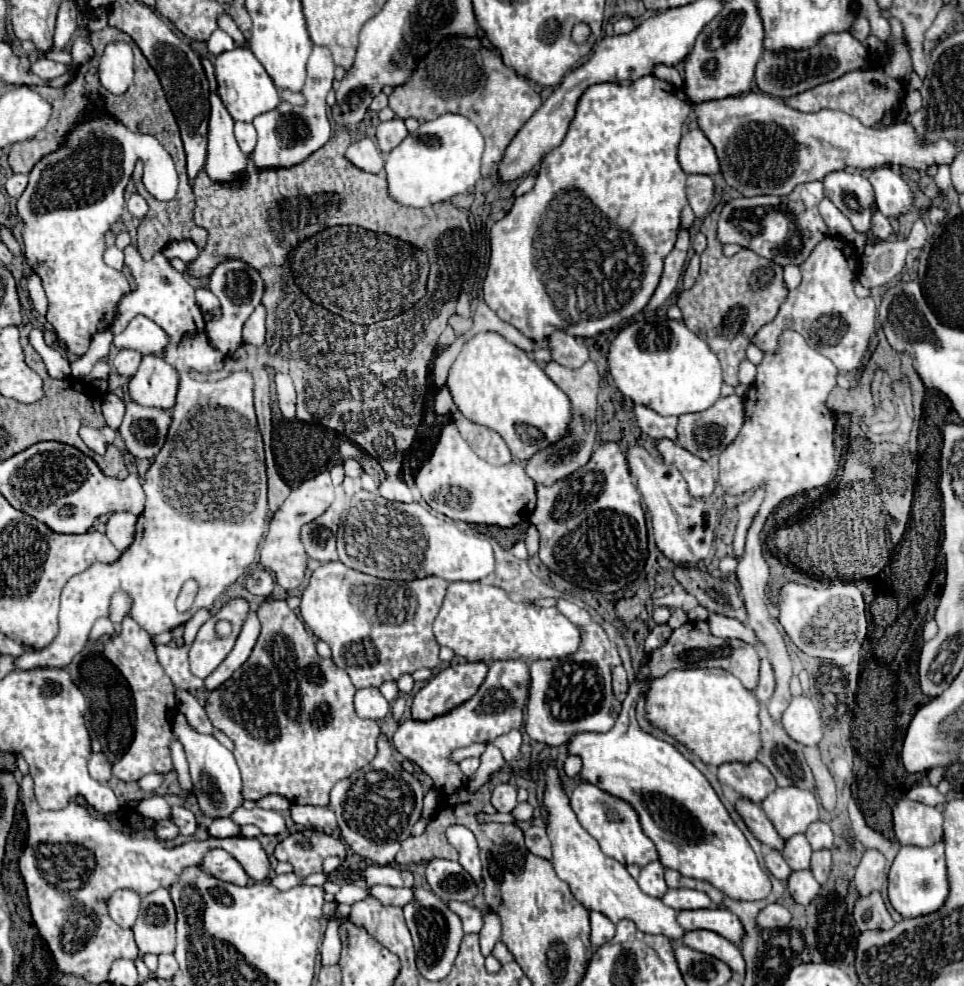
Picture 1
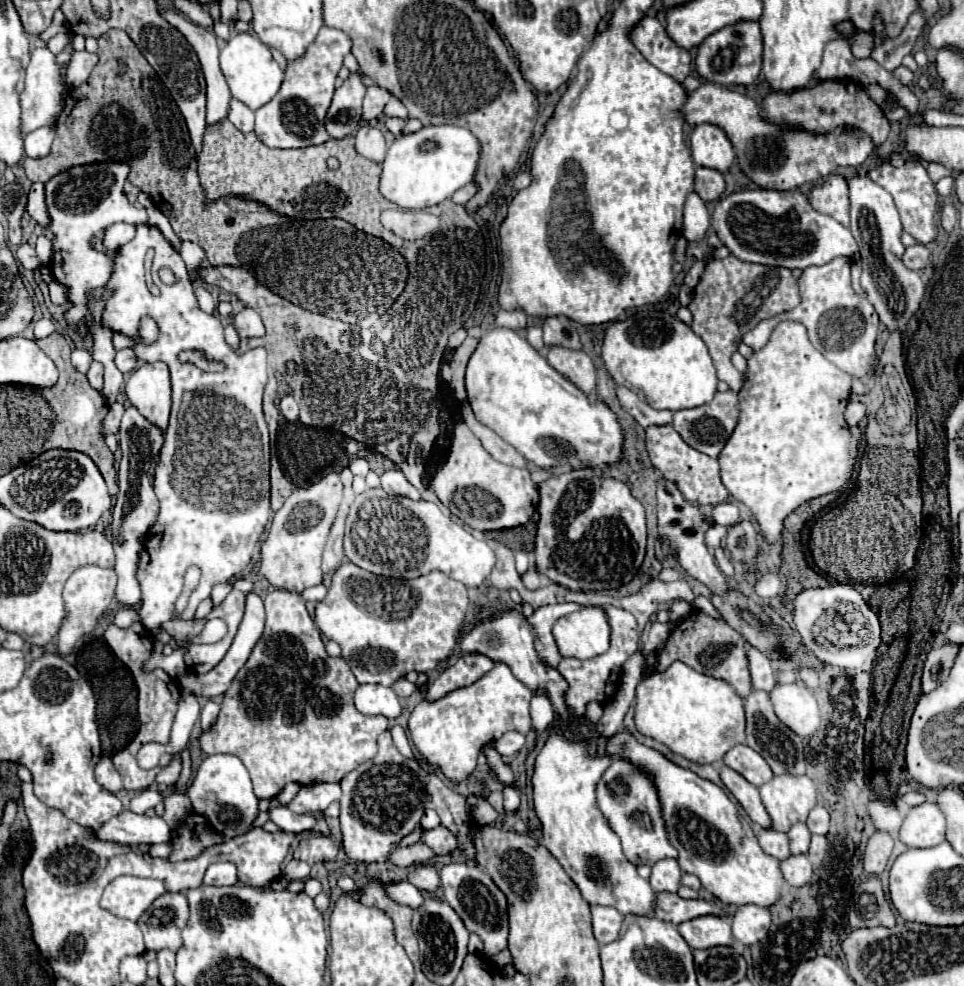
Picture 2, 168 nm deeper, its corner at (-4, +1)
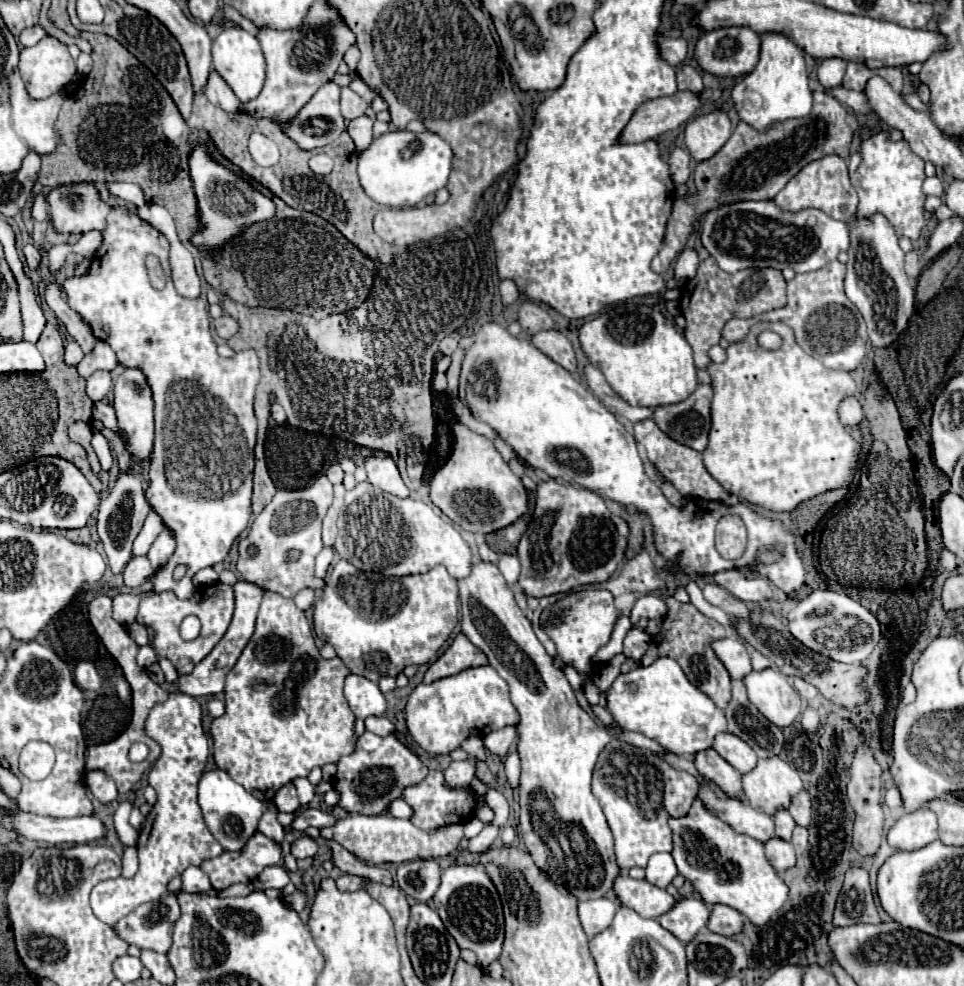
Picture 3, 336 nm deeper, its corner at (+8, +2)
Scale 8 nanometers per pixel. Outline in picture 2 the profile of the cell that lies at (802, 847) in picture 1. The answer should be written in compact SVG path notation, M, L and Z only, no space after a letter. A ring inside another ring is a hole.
M804 823L792 825L792 829L788 831L788 839L790 839L790 853L792 855L806 855L808 853L810 831Z

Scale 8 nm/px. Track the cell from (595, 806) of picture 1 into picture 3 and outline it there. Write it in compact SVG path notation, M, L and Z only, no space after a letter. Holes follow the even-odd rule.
M612 738L608 746L600 752L598 762L594 766L594 778L592 778L592 794L600 800L604 814L608 818L608 826L614 834L614 852L616 862L620 870L626 874L634 866L646 866L648 858L656 852L672 852L672 832L668 826L668 818L682 818L690 810L694 796L698 792L698 782L688 772L672 768L662 756L640 750L636 746L630 746L618 738Z

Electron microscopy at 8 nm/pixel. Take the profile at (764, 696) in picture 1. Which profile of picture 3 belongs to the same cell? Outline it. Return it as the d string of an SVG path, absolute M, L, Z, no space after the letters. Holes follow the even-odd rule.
M736 636L714 640L714 644L710 646L714 648L714 654L718 656L718 660L722 660L732 678L744 678L748 672L752 672L750 652Z

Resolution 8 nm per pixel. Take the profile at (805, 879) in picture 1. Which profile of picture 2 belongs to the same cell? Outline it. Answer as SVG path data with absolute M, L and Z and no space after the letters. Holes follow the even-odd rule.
M796 855L796 857L788 857L780 863L782 875L786 879L786 883L790 883L792 887L802 887L810 883L810 877L814 875L814 869L810 865L810 861L804 855Z

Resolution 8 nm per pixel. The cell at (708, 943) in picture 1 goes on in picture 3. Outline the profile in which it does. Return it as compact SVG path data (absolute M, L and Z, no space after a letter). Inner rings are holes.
M676 898L678 904L670 908L670 912L664 912L658 916L658 922L670 930L678 940L688 942L692 940L698 930L706 928L710 918L710 908L700 898Z

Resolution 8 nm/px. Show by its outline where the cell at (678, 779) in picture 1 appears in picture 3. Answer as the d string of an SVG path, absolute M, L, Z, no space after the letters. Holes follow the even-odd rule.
M694 800L688 816L672 818L670 828L674 832L672 856L678 872L692 882L706 904L726 904L744 914L754 926L764 926L782 908L788 886L766 860L762 842L736 834L718 816L710 814L700 800Z

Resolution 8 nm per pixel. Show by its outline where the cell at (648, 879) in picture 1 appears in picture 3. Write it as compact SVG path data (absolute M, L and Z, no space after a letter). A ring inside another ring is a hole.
M668 852L650 856L650 862L646 866L646 880L650 884L654 884L658 888L666 888L674 880L676 874L678 874L676 864Z

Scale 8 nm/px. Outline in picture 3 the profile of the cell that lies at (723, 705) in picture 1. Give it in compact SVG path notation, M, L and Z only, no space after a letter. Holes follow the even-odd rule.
M658 658L650 666L638 666L620 674L606 692L606 708L620 728L640 732L658 740L668 752L678 756L694 756L712 746L718 732L726 732L724 712L694 684L690 684L672 658Z

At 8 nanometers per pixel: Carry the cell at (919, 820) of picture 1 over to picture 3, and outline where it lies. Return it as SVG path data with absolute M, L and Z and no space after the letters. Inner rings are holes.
M928 808L904 814L888 832L888 844L894 850L918 850L934 840L938 840L938 822Z

